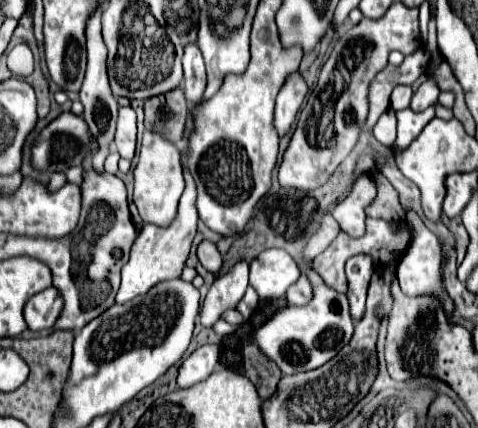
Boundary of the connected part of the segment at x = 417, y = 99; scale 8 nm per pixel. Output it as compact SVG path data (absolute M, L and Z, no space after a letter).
M429 68L429 72L427 72L427 78L425 78L425 82L417 88L417 92L413 94L413 100L411 100L411 108L413 110L425 110L425 108L429 108L431 104L435 104L437 102L437 98L439 98L439 88L437 88L437 82L435 82L435 76L433 76L433 70Z

